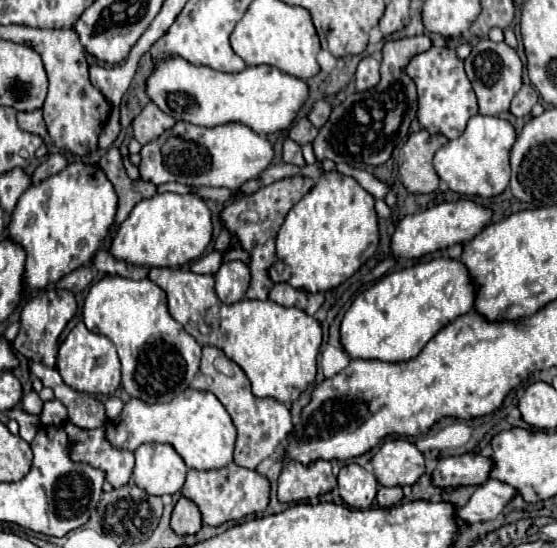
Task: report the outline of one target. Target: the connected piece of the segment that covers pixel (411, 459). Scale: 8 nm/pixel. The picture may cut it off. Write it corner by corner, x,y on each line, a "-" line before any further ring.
387,440
371,458
371,466
383,486
415,484
425,474
423,454
409,440

